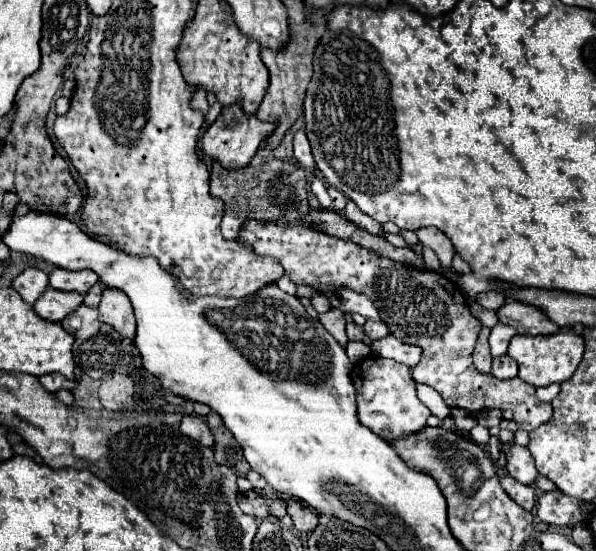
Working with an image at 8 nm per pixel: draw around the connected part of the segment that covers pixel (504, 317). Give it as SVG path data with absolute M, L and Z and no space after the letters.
M507 301L497 311L497 317L501 323L517 329L519 335L551 335L559 331L559 327L551 323L543 311L519 301Z

